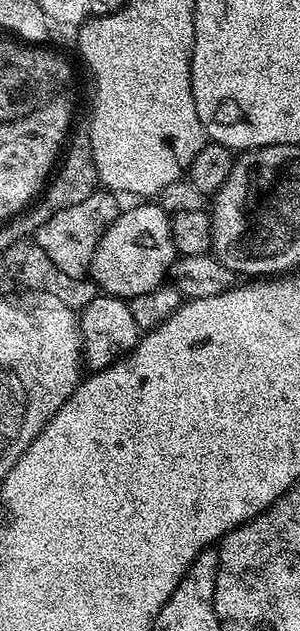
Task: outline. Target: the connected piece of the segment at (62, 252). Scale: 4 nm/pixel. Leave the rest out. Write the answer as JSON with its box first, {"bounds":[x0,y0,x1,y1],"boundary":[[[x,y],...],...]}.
{"bounds":[33,190,120,279],"boundary":[[[96,190],[85,201],[69,206],[49,218],[33,235],[34,243],[43,248],[55,266],[66,272],[67,276],[81,279],[88,275],[90,260],[93,258],[98,240],[118,218],[120,211],[117,196],[112,191]]]}

